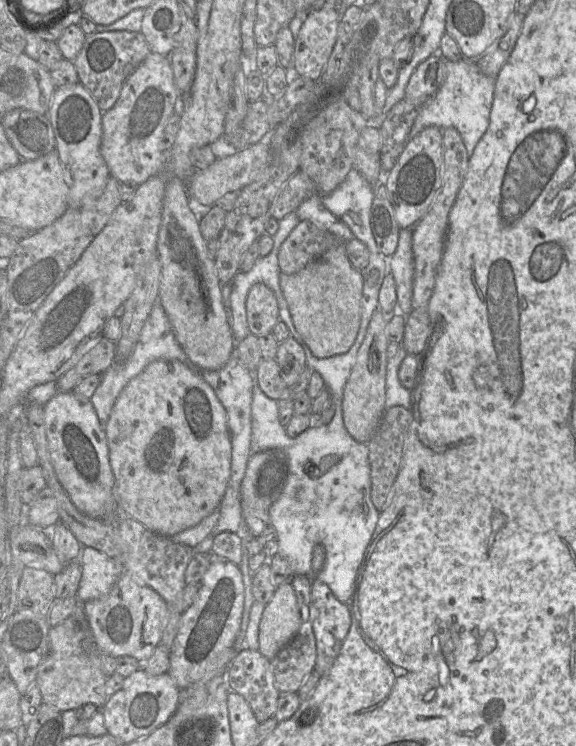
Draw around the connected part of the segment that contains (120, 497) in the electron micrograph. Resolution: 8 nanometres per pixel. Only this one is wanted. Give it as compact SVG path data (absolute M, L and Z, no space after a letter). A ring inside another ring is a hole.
M158 359L119 394L104 430L115 478L114 499L123 514L167 537L191 528L219 509L230 479L232 445L224 406L209 384L176 359Z

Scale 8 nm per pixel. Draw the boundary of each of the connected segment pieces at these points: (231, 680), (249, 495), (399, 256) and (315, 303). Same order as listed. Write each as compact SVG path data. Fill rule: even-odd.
M243 649L236 654L227 667L226 677L229 689L245 698L259 724L274 716L280 692L275 686L275 677L271 661L259 650Z
M280 449L254 452L248 459L245 476L241 484L242 517L254 538L271 524L269 509L280 497L288 478L288 458Z
M411 228L400 229L396 251L388 259L390 273L396 284L397 307L400 315L407 316L413 309L414 260Z
M341 241L301 271L291 275L280 272L279 276L294 326L317 358L346 353L360 328L363 277L349 261L345 242Z

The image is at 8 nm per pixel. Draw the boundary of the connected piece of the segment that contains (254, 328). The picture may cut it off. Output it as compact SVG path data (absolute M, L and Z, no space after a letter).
M263 283L254 284L246 298L247 324L251 334L259 337L272 332L280 321L274 292Z

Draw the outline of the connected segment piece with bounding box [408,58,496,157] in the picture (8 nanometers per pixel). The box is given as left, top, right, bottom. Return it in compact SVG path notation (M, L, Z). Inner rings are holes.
M466 58L458 61L445 60L444 66L445 80L418 114L409 131L408 139L430 126L440 129L453 127L459 132L470 157L489 125L496 78L483 74L475 60Z

